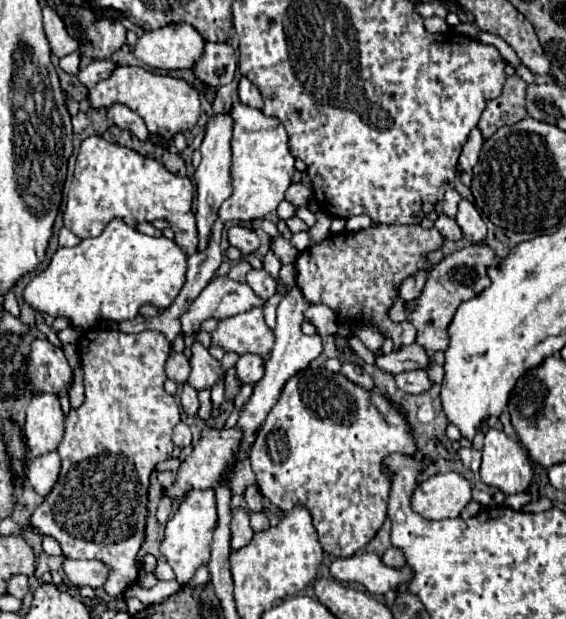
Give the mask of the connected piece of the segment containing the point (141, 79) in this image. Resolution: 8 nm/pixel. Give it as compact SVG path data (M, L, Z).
M118 66L110 78L98 82L90 90L90 104L94 108L108 108L114 102L126 104L146 122L150 134L170 140L174 134L192 128L200 116L198 92L184 80L166 74L154 74L136 66Z

